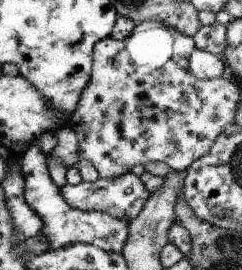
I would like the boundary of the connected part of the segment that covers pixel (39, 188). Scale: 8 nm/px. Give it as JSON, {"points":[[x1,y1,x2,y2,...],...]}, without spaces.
{"points":[[36,141,28,145,22,152,20,172,23,175,23,198,26,205,40,218,42,226,39,232,45,237,48,250,75,244,92,244,104,251,119,252,126,239,127,221,113,218,104,212,89,211,71,208,61,198,59,189,51,181,46,163,47,157,40,151]]}

